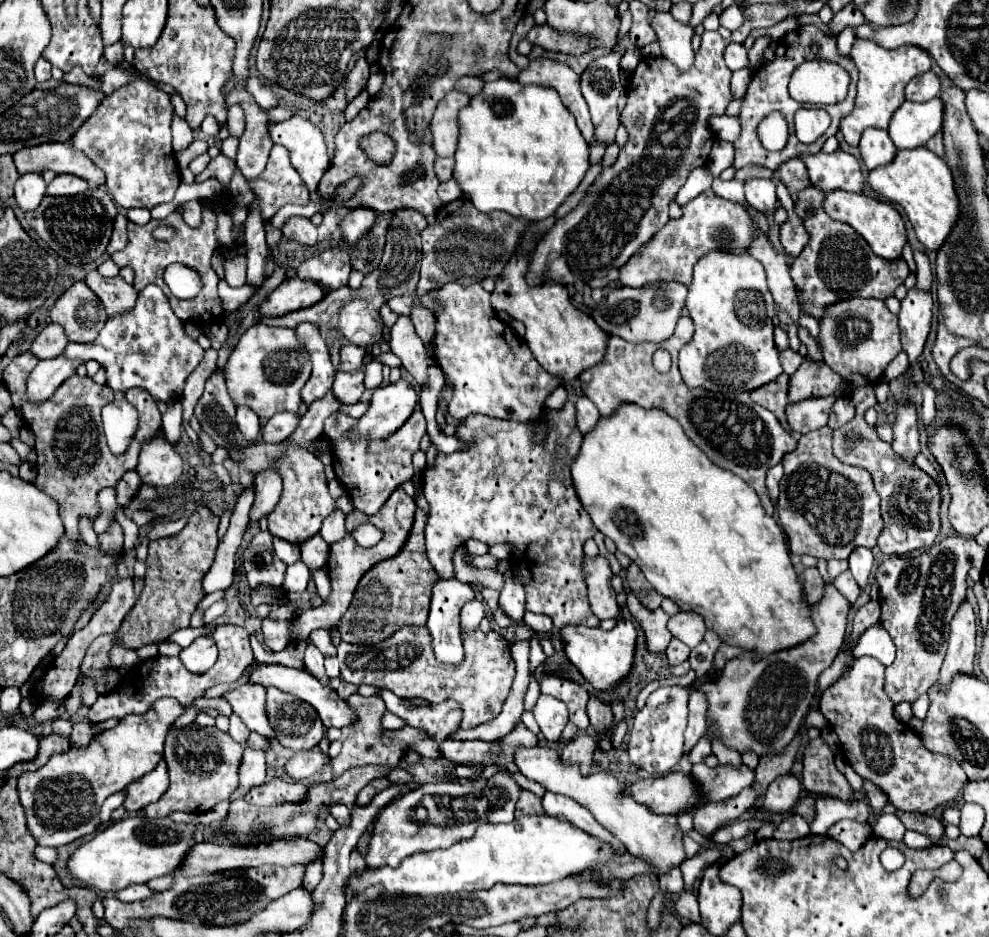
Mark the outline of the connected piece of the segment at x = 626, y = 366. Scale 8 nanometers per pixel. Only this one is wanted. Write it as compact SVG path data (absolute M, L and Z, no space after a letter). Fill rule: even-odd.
M680 317L678 327L672 337L662 343L628 343L620 337L608 337L608 351L600 365L586 369L580 375L580 385L584 395L598 407L600 415L610 417L622 403L634 403L644 409L662 409L674 417L688 439L700 447L706 457L738 475L748 487L752 487L762 507L768 515L774 515L774 505L766 489L766 473L770 467L778 465L786 453L796 451L798 441L792 439L780 425L780 421L768 409L752 403L748 393L738 393L736 397L722 397L722 393L710 393L706 389L690 389L682 383L678 375L678 351L694 335L694 323L690 317ZM656 349L666 349L672 355L672 369L668 373L658 373L652 365L652 355Z

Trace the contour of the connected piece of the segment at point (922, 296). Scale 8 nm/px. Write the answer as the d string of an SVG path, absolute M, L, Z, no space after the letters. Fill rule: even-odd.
M912 289L898 313L900 319L900 337L902 337L902 349L908 355L908 361L914 363L926 343L926 337L930 333L932 325L932 297L928 291Z

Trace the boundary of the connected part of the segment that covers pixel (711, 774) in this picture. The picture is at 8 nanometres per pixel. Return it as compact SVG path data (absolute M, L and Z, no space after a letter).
M700 763L700 765L692 765L692 777L696 777L696 781L700 781L700 785L704 785L704 797L708 797L706 803L726 803L730 801L732 797L736 797L742 789L750 787L752 781L754 781L754 771L750 771L746 765L742 765L740 769L736 767L714 767L710 769L708 765Z

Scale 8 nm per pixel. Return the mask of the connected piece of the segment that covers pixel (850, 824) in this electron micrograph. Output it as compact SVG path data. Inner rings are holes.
M840 821L828 829L830 837L836 837L840 843L844 843L848 849L856 851L860 843L868 841L872 837L870 823L856 823L856 821Z

